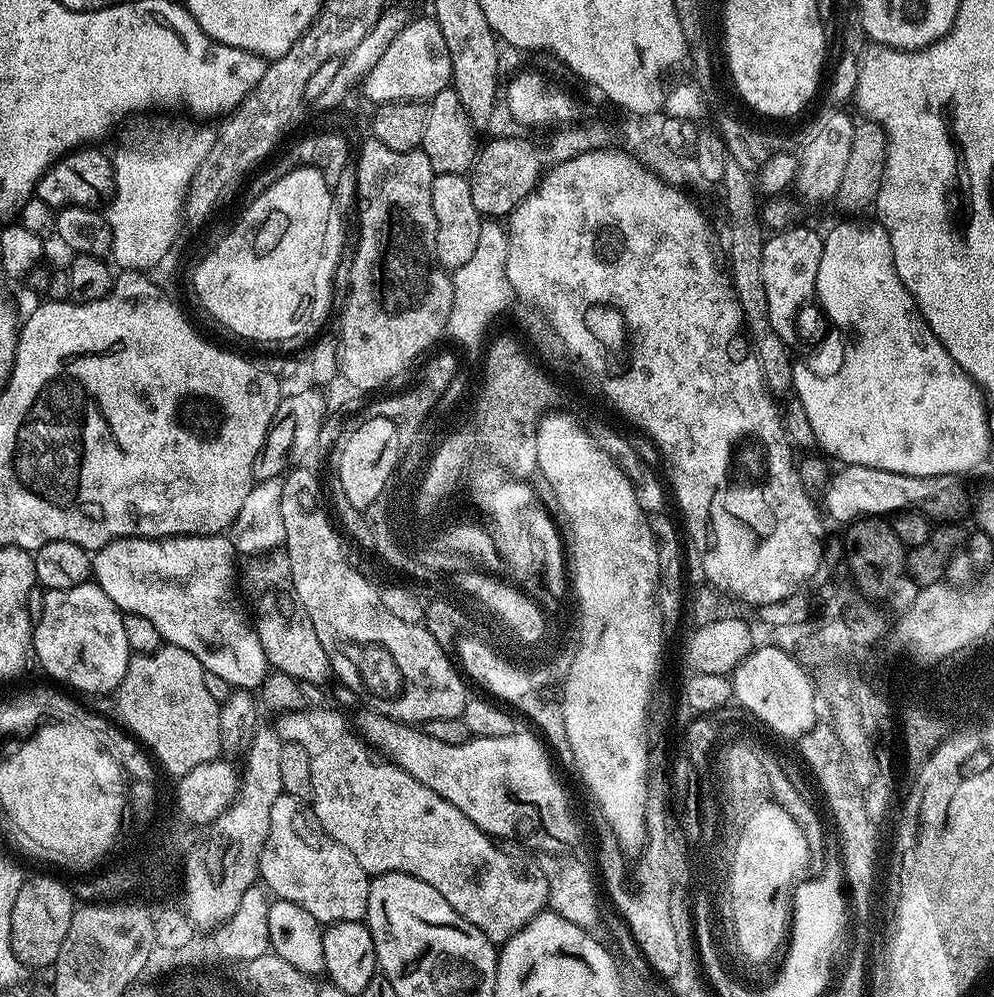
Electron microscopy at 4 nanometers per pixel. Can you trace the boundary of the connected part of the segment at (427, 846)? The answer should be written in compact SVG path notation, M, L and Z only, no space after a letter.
M312 706L303 712L285 712L277 720L280 721L275 721L274 727L279 732L281 740L298 742L306 749L306 754L310 754L310 770L314 778L310 807L316 813L318 822L324 827L326 834L330 834L330 838L334 838L334 842L346 846L346 850L350 850L350 854L354 854L354 858L358 858L358 866L362 866L364 872L372 876L381 876L384 872L401 872L426 882L426 886L434 886L434 890L438 890L438 894L442 894L442 898L446 898L446 902L450 902L450 906L454 906L454 910L458 910L458 914L462 914L462 918L466 918L466 922L478 926L478 930L482 930L486 934L486 938L490 938L490 942L497 946L505 944L512 936L522 931L539 912L545 911L548 902L548 882L543 875L541 877L527 876L526 873L519 872L515 862L499 848L501 845L493 837L486 835L478 826L474 826L474 822L470 822L470 818L466 818L466 814L459 812L453 804L446 802L446 798L434 794L434 790L419 784L414 777L406 774L406 770L402 770L388 756L373 750L369 742L357 733L356 737L352 733L351 726L348 725L347 718L342 713L335 712L332 708Z

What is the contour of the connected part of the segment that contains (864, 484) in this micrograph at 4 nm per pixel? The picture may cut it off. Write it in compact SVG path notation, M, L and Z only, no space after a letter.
M845 464L837 469L837 472L835 469L831 473L828 486L822 493L822 508L827 519L837 520L840 526L847 526L854 520L863 520L866 516L888 518L907 511L923 512L929 518L952 518L964 500L964 488L960 485L959 475L898 474L894 470L878 470L874 466L857 464Z

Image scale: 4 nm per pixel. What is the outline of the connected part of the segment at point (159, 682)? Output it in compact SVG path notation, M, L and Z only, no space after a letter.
M165 643L157 652L133 655L114 693L119 723L172 778L185 776L194 766L202 766L221 755L221 705L210 698L204 673L202 662L190 650Z

